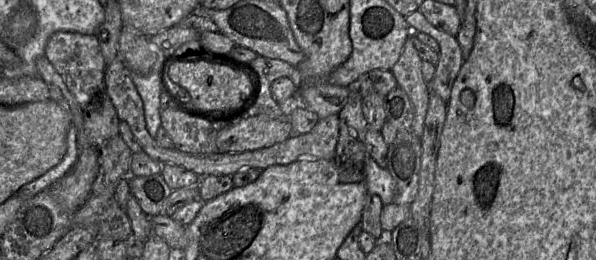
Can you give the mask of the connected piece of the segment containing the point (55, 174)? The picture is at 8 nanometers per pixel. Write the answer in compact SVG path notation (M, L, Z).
M73 125L67 133L66 143L67 149L61 161L43 175L23 185L16 195L28 199L55 183L72 169L78 158L78 131Z

